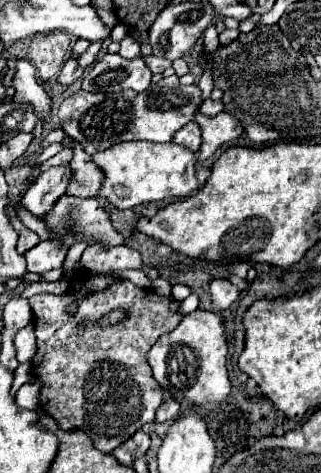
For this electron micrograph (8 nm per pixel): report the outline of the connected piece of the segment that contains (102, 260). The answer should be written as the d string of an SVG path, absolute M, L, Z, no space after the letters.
M89 246L81 262L91 272L113 272L113 270L125 270L125 268L141 268L141 256L137 250L131 250L127 246Z

